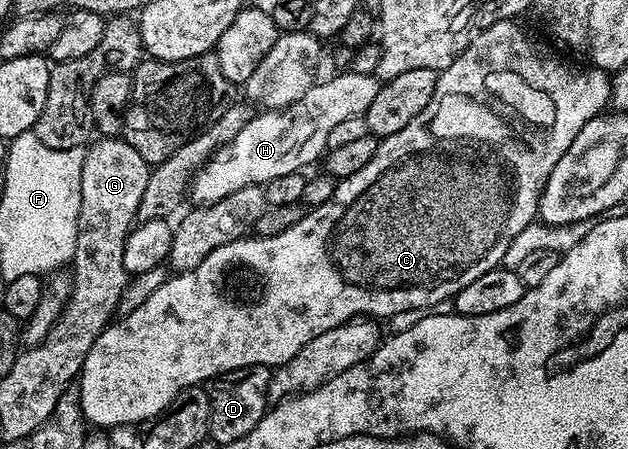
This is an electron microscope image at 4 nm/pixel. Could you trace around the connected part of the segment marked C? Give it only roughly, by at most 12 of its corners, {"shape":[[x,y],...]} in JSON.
{"shape":[[513,20],[331,200],[166,277],[90,427],[505,261],[606,71]]}

